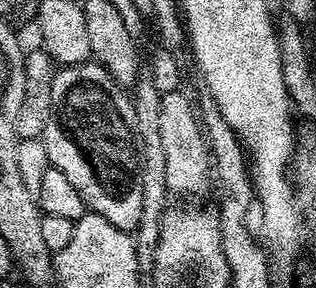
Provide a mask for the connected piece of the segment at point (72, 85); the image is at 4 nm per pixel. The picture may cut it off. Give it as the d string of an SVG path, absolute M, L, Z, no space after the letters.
M90 59L54 72L51 99L53 110L43 138L50 166L67 175L88 212L103 215L107 223L120 229L136 230L143 215L143 183L130 94Z

